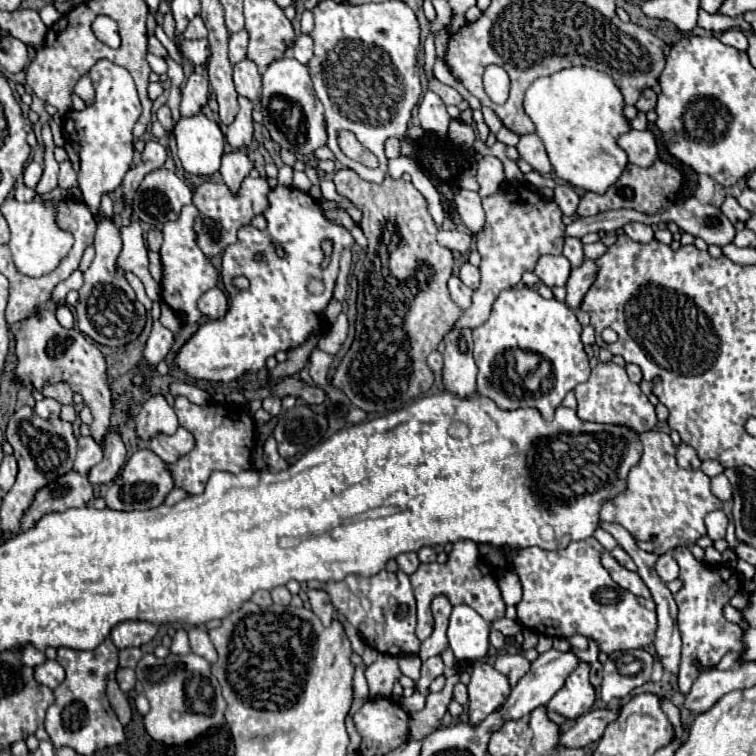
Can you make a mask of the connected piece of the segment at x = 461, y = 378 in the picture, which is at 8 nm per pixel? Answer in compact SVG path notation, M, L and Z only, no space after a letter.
M450 330L444 336L444 368L442 384L444 390L460 398L470 398L476 394L476 362L472 356L472 330Z

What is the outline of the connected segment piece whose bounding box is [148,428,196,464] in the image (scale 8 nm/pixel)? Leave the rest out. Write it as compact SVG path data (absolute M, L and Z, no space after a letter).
M178 428L176 434L172 434L172 436L160 434L160 436L156 436L156 438L152 438L152 440L148 442L148 448L150 448L154 454L158 454L164 462L168 462L168 464L170 464L170 462L176 462L176 460L182 458L184 454L192 452L194 446L196 446L194 436L188 434L188 430L184 430L184 428Z

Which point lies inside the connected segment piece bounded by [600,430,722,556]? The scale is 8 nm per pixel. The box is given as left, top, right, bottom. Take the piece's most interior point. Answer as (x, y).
(664, 504)

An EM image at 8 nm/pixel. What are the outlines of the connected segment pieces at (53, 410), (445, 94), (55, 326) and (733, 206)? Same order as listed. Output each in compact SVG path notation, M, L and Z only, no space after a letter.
M44 398L42 402L36 402L34 412L40 418L58 418L60 416L60 404L54 398Z
M426 78L426 86L428 86L428 90L432 90L432 92L436 92L440 98L442 98L442 102L446 104L446 106L450 106L450 104L460 104L460 100L462 100L462 96L454 90L454 88L450 88L450 86L444 86L442 82L438 82L436 78Z
M42 308L36 316L12 324L10 332L16 340L16 376L20 384L32 384L36 390L42 390L46 382L68 382L72 390L84 398L84 404L92 410L94 422L90 426L90 436L96 442L102 442L106 428L110 424L112 392L106 380L106 360L98 346L78 330L62 328L56 316L46 308Z
M726 198L724 200L724 204L720 206L720 210L724 212L724 216L730 220L730 222L738 222L738 220L742 220L742 222L748 222L748 218L752 216L752 212L748 212L748 210L744 210L738 202L736 202L736 198Z

